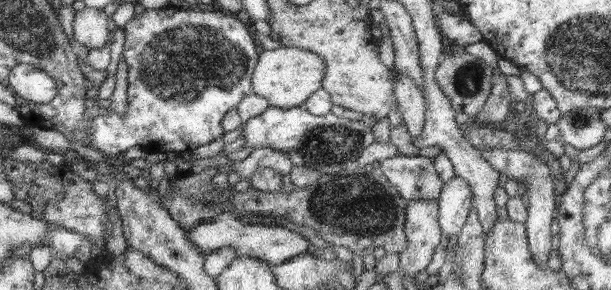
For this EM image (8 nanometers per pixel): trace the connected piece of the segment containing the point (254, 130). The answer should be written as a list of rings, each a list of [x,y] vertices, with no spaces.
[[[269,106],[261,115],[249,119],[245,125],[242,125],[242,129],[242,136],[245,140],[244,149],[253,152],[254,150],[261,150],[261,148],[271,148],[281,152],[281,154],[285,154],[285,156],[289,156],[293,166],[305,166],[315,169],[325,177],[328,174],[339,174],[340,170],[350,168],[361,157],[362,152],[369,145],[375,143],[375,136],[371,132],[371,128],[363,120],[352,121],[343,117],[337,117],[331,113],[315,116],[303,106],[287,110]]]

